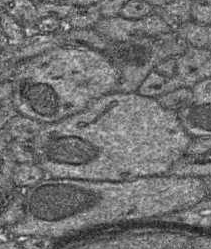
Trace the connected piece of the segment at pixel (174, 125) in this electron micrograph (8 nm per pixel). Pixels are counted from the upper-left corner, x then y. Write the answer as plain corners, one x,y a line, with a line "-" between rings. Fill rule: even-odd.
113,91
92,101
82,112
44,124
32,141
36,163
49,178
123,182
169,174
173,164
185,155
191,140
180,123
177,110
164,108
157,99
137,92

